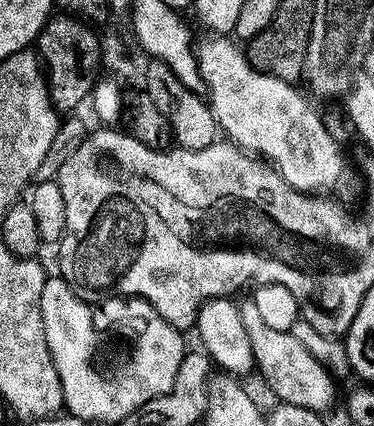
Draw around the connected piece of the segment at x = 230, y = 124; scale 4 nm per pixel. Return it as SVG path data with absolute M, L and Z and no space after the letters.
M208 37L204 44L199 44L196 51L196 62L200 69L203 86L208 87L207 102L212 108L217 128L224 131L229 140L242 151L247 151L275 167L276 171L296 191L311 193L321 197L336 193L339 187L344 187L351 181L348 172L348 159L344 156L345 148L340 146L326 131L321 119L321 112L315 111L295 90L293 84L284 79L278 79L267 71L254 69L248 63L247 54L235 47L237 44L228 37Z

